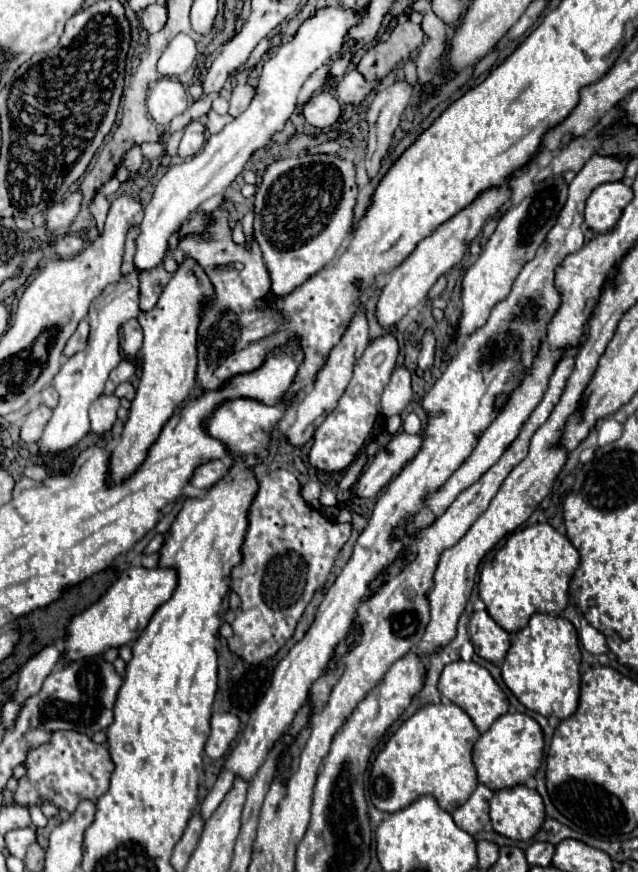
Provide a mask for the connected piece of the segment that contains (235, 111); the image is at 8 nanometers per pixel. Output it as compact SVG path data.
M238 84L238 86L232 90L232 98L230 98L230 110L228 110L228 114L230 114L232 118L240 116L240 114L248 108L252 96L254 96L254 88L252 88L252 86L248 86L248 84Z

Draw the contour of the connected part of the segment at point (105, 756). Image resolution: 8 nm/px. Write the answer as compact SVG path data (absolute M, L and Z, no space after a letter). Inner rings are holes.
M62 730L54 732L48 744L30 750L24 764L28 772L18 782L14 804L40 806L46 800L70 814L76 810L80 800L98 800L108 790L110 774L114 770L106 746L94 744L86 734L62 732Z

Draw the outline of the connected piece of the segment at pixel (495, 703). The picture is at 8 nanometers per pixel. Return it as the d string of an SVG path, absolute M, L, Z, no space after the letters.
M462 660L450 662L440 674L438 690L446 700L450 700L452 704L460 706L472 718L472 722L478 728L478 732L486 732L496 718L500 718L502 714L508 712L506 694L496 684L496 680L490 676L490 672L484 666L476 664L476 662L462 662Z

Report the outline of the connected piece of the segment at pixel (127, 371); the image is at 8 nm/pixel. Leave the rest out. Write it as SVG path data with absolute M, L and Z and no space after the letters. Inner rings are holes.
M122 360L122 362L120 362L120 364L110 372L110 378L108 378L106 388L104 388L104 392L102 392L102 394L106 394L106 396L114 394L116 386L118 386L118 384L122 384L122 382L126 382L132 374L134 374L134 364L132 364L132 362L128 362L128 360Z

